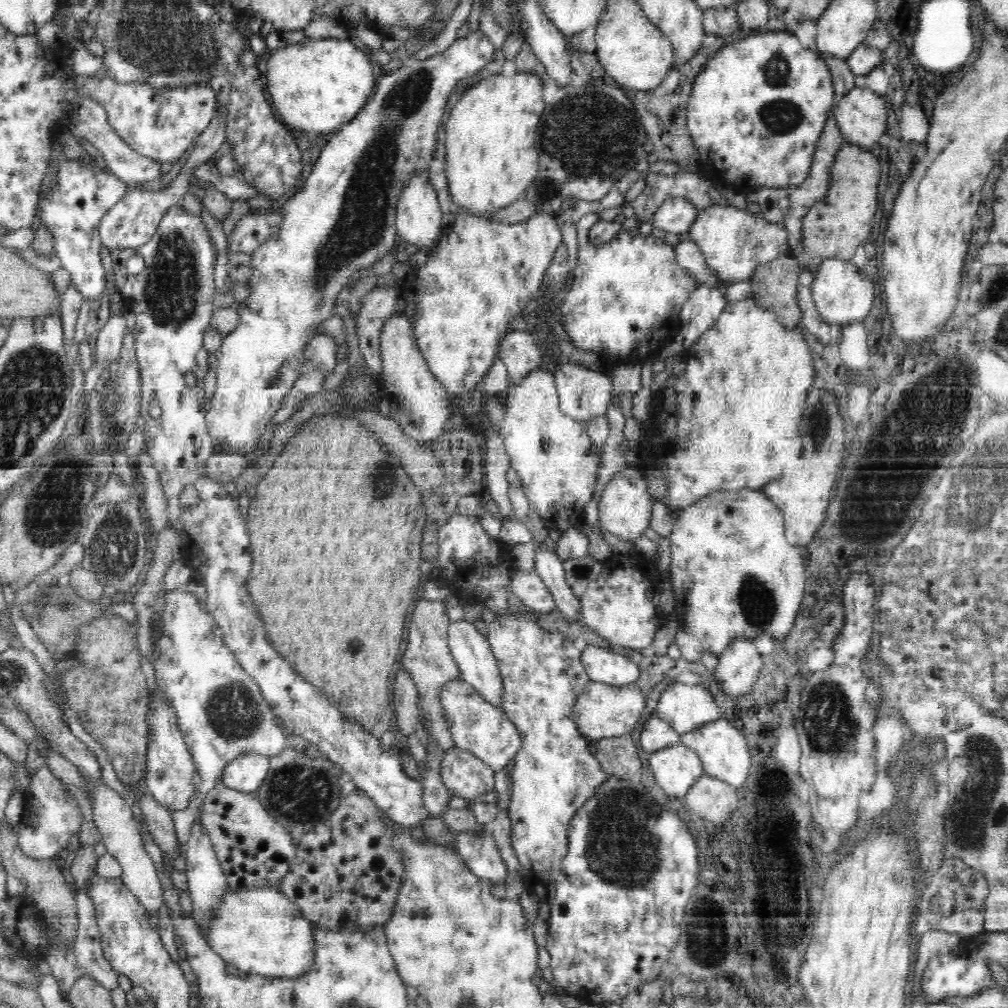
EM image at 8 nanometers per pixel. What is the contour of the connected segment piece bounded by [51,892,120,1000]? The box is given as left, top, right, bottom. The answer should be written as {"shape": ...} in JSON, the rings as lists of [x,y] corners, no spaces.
{"shape":[[[74,892],[76,899],[76,910],[78,916],[78,928],[76,930],[77,938],[74,940],[72,950],[69,950],[66,960],[62,960],[60,964],[54,964],[52,962],[52,974],[51,976],[58,982],[58,989],[60,989],[60,996],[67,1000],[70,990],[74,982],[80,978],[80,976],[90,976],[94,981],[97,981],[102,987],[106,989],[120,988],[118,984],[118,973],[116,973],[110,962],[105,959],[102,945],[100,942],[100,933],[98,925],[96,924],[94,903],[92,899],[86,893]]]}

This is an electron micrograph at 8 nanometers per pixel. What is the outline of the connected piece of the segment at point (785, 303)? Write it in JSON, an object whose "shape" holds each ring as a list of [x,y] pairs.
{"shape":[[[791,254],[782,255],[772,262],[758,267],[750,278],[752,298],[783,320],[786,327],[797,328],[802,311],[798,306],[798,277],[803,272],[800,262]]]}

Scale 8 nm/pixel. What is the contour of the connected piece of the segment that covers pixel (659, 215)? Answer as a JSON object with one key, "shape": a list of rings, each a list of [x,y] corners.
{"shape":[[[671,198],[662,203],[662,206],[653,215],[649,226],[660,228],[664,232],[681,234],[690,230],[696,220],[698,209],[686,198]]]}

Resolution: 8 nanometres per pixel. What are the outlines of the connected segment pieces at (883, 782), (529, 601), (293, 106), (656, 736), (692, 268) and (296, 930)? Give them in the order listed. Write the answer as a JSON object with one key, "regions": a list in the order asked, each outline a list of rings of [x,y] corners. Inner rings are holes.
{"regions":[[[[878,773],[870,792],[860,796],[860,810],[858,814],[861,822],[870,822],[870,818],[876,818],[884,810],[893,805],[894,788],[886,775]]],[[[535,570],[526,574],[516,574],[512,578],[510,589],[518,595],[518,599],[521,599],[522,603],[539,613],[549,613],[556,606],[554,597],[543,585],[543,580]]],[[[306,37],[304,42],[277,49],[271,54],[267,61],[268,86],[266,88],[272,96],[273,106],[276,106],[282,122],[288,124],[288,128],[296,134],[305,130],[330,132],[350,122],[358,112],[361,112],[377,84],[373,72],[374,67],[369,61],[370,53],[366,52],[358,41],[351,38],[310,39]]],[[[656,712],[645,722],[640,734],[640,744],[649,753],[674,746],[679,743],[680,735],[670,726],[668,721],[660,718]]],[[[680,241],[678,244],[675,243],[673,247],[678,264],[685,272],[688,272],[688,275],[694,277],[696,284],[722,288],[724,292],[730,286],[729,282],[720,280],[715,276],[715,272],[707,269],[704,255],[695,242]]],[[[274,887],[240,892],[230,889],[216,908],[210,930],[200,933],[226,965],[234,965],[239,972],[256,974],[262,979],[301,977],[317,963],[314,925],[292,899]]]]}

